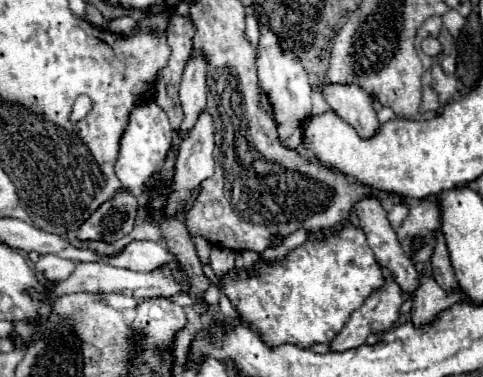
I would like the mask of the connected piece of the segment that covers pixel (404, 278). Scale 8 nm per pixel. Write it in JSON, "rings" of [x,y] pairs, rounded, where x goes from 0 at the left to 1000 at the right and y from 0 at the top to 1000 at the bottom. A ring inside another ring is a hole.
{"rings":[[[758,520],[758,525],[749,525],[745,536],[733,541],[733,557],[729,557],[729,562],[737,568],[737,578],[741,578],[741,589],[745,589],[745,605],[749,605],[749,615],[758,621],[762,647],[766,647],[766,658],[770,658],[770,668],[774,668],[783,700],[795,706],[795,711],[803,711],[803,716],[816,727],[820,753],[824,753],[841,780],[853,780],[853,775],[865,764],[865,716],[861,716],[857,695],[849,695],[849,684],[836,679],[836,663],[832,663],[832,653],[828,653],[828,642],[824,642],[824,631],[820,631],[816,605],[812,605],[807,589],[803,589],[799,557],[791,552],[787,531],[774,525],[774,520]]]}

